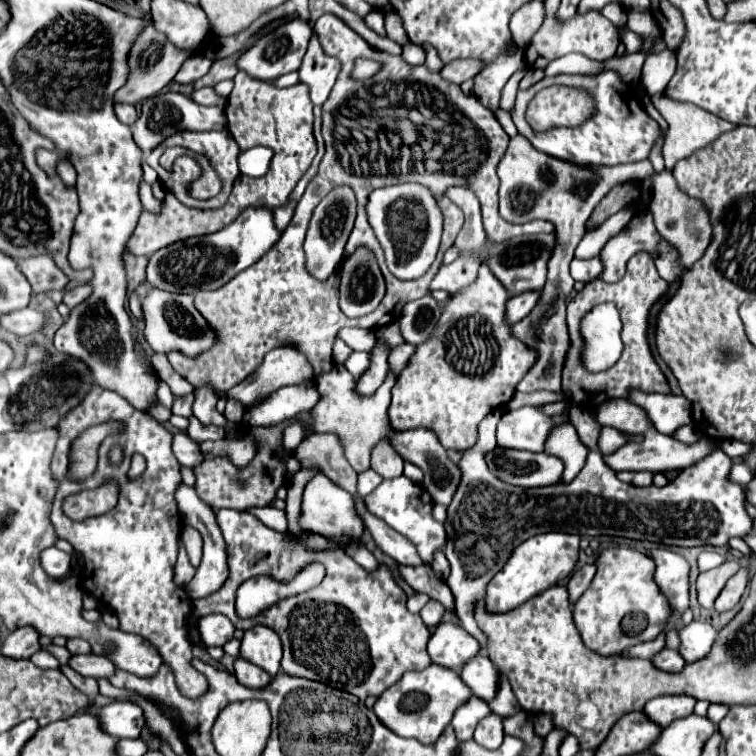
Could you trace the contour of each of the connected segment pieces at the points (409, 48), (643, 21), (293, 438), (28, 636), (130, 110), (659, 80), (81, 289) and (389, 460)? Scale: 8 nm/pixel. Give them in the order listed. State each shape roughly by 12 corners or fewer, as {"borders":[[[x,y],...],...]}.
{"borders":[[[415,43],[403,45],[409,65],[425,63],[425,49]],[[650,11],[629,12],[627,29],[645,37],[649,51],[661,35]],[[301,425],[287,427],[283,447],[295,449],[305,439]],[[15,629],[1,645],[13,659],[29,659],[41,649],[39,633]],[[115,105],[115,115],[125,125],[133,125],[137,111],[133,105]],[[675,51],[649,55],[641,73],[645,93],[665,91]],[[91,285],[65,293],[63,303],[73,309],[91,295]],[[382,440],[371,451],[371,469],[383,479],[403,475],[403,457]]]}

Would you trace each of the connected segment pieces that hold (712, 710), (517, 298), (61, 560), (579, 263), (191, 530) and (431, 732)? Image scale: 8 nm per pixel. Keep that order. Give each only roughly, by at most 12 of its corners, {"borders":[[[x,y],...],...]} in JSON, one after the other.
{"borders":[[[709,705],[707,717],[717,725],[727,713],[727,705]],[[541,291],[513,295],[507,321],[517,323],[539,303]],[[57,547],[41,551],[41,565],[49,577],[71,573],[71,557]],[[599,257],[573,259],[571,277],[589,283],[603,265]],[[183,527],[183,543],[193,567],[199,565],[203,539],[195,527]],[[455,671],[405,673],[373,711],[431,745],[471,689]]]}

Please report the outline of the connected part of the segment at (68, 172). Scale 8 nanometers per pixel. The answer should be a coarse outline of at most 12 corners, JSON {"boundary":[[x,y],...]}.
{"boundary":[[71,161],[57,163],[57,175],[65,185],[75,185],[75,169]]}

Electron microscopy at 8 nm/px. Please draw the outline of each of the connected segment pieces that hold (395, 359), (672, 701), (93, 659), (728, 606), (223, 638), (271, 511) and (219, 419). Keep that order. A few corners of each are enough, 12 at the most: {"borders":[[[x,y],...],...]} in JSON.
{"borders":[[[409,343],[391,353],[391,369],[401,373],[415,347]],[[655,697],[643,711],[667,727],[691,715],[693,697]],[[73,655],[69,665],[85,677],[111,677],[115,665],[103,655]],[[741,567],[727,581],[715,601],[717,613],[731,611],[739,603],[747,569]],[[223,615],[199,619],[207,647],[223,647],[235,627]],[[275,507],[249,509],[263,525],[287,531],[285,511]],[[209,387],[195,391],[193,415],[201,425],[225,427]]]}

